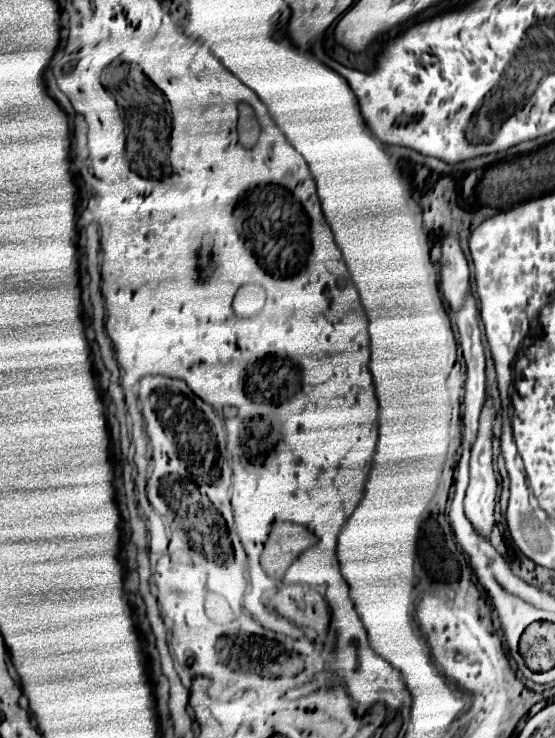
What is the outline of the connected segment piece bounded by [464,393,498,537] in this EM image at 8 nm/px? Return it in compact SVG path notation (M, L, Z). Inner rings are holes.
M490 393L486 395L486 403L482 407L482 415L480 415L480 429L478 429L478 437L476 443L472 447L472 457L470 457L470 485L466 489L466 499L464 499L464 511L468 521L482 533L482 535L490 535L496 519L494 519L494 499L496 499L496 475L494 475L494 465L492 465L492 439L494 439L494 421L496 421L496 407L494 401L490 397Z

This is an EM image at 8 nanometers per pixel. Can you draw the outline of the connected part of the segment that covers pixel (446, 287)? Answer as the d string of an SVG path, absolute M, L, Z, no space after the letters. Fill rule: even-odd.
M454 235L442 239L442 257L440 257L440 289L446 301L454 311L460 309L462 299L468 291L468 261L464 251Z

